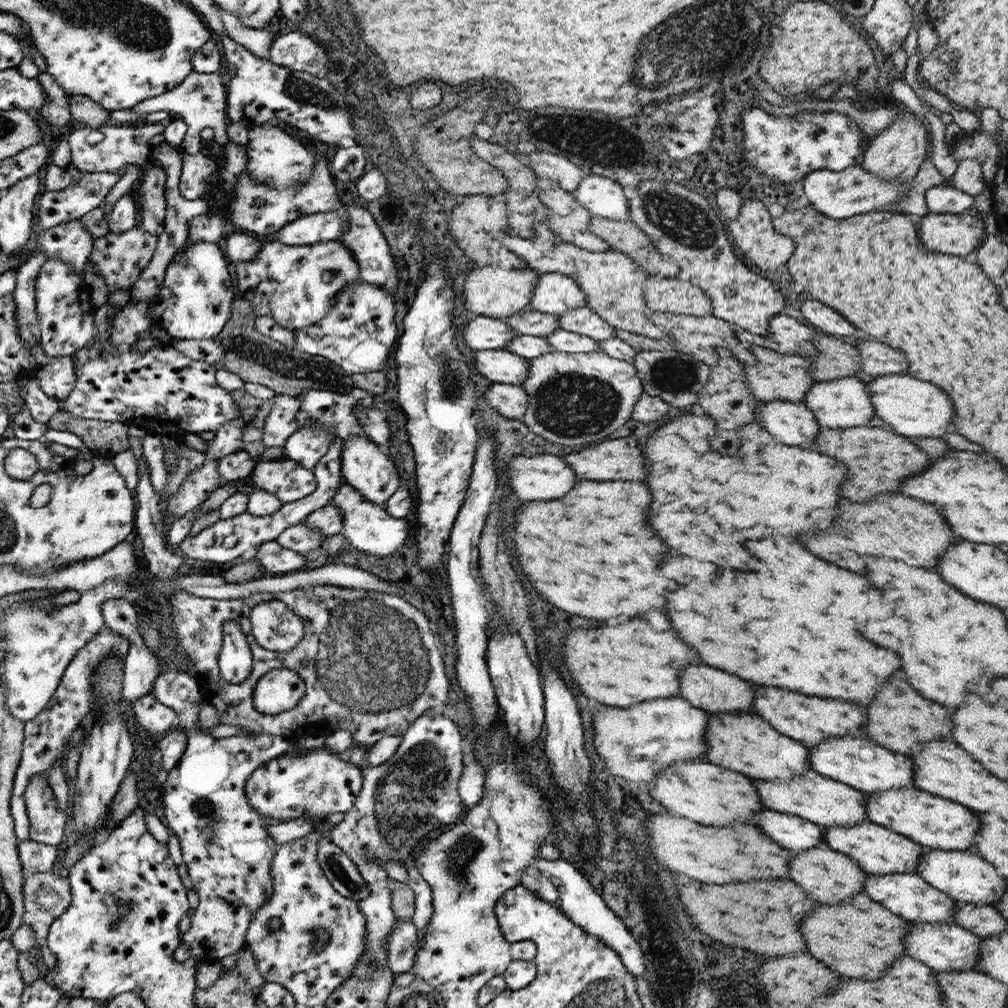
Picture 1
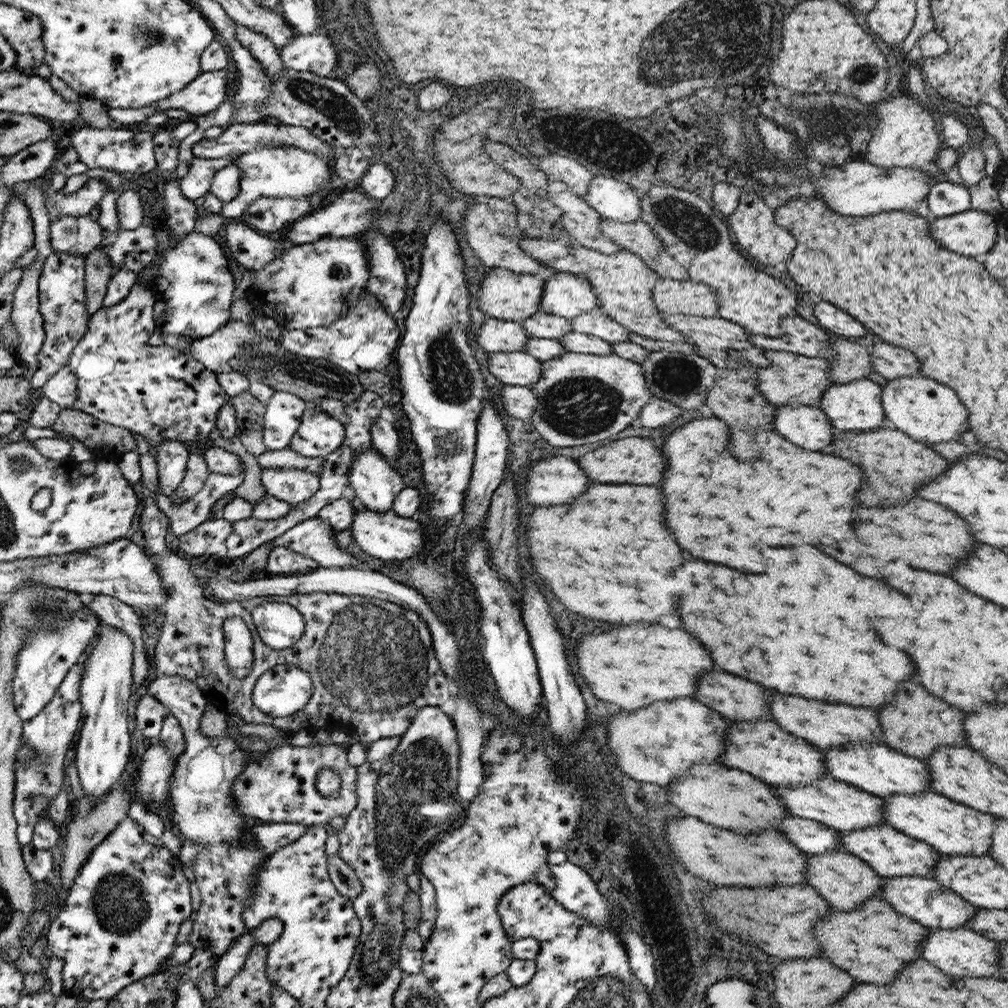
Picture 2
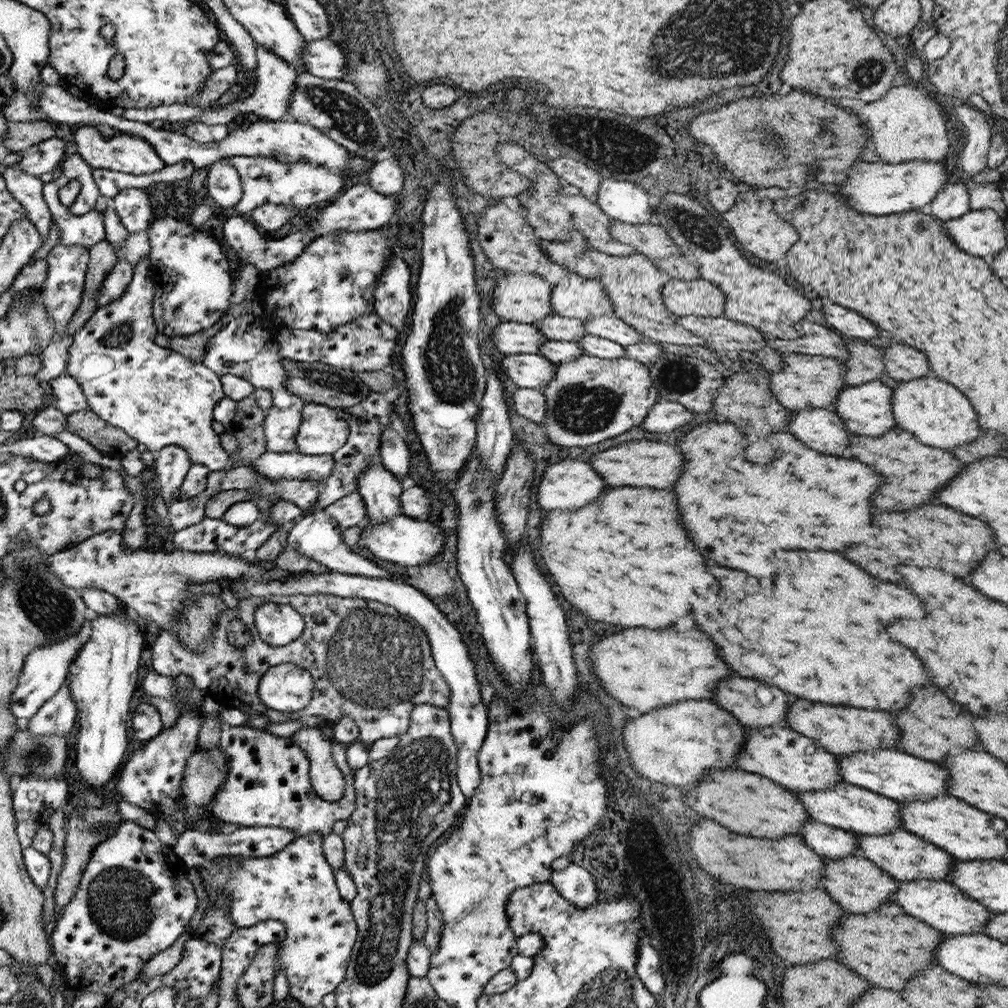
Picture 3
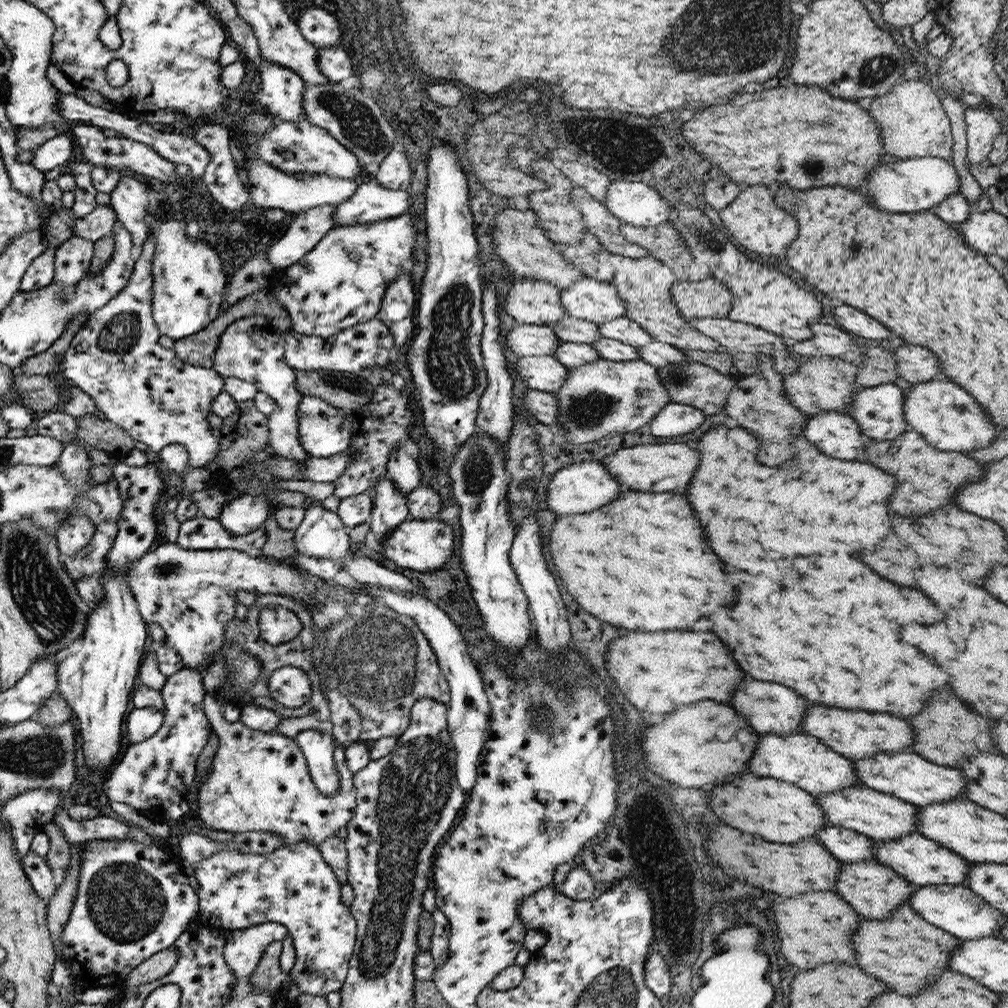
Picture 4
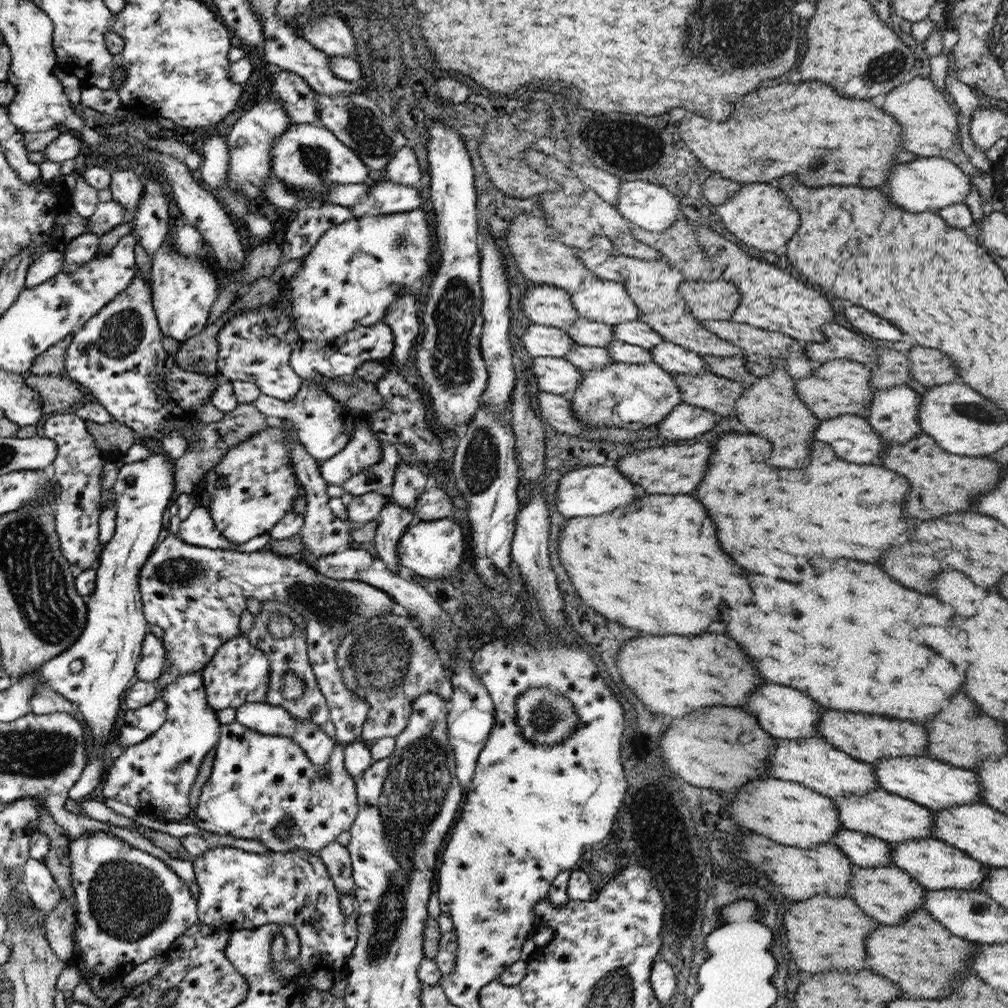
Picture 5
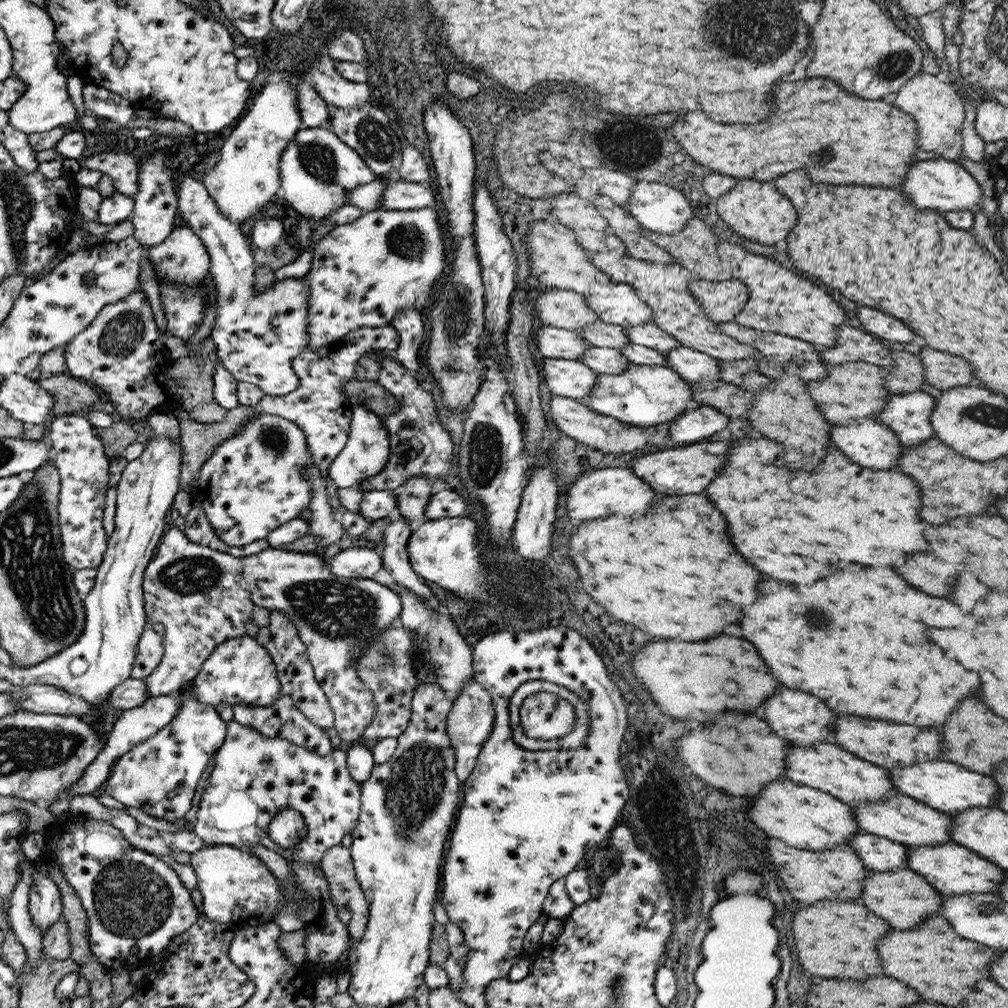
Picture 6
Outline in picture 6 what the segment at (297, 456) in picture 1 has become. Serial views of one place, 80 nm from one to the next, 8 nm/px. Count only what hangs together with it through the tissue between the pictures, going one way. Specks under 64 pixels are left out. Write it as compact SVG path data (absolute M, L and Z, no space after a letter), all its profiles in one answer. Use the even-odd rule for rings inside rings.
M390 324L378 328L360 327L347 334L347 337L332 342L325 348L312 352L304 349L293 361L294 373L298 376L299 386L286 396L268 396L265 394L257 407L268 414L280 415L282 418L295 422L306 436L306 445L312 455L313 463L319 468L322 478L326 481L326 491L333 516L340 520L345 508L338 499L338 486L329 477L332 462L342 452L349 435L351 411L354 403L343 391L345 384L354 377L355 366L366 352L395 350L398 347L398 331Z

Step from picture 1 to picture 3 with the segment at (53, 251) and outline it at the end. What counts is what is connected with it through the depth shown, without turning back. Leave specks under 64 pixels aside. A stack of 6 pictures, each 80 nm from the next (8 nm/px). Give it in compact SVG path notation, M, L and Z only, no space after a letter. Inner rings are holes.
M54 180L43 183L43 198L48 206L51 218L60 232L62 246L82 246L89 250L92 246L106 240L104 214L96 210L83 216L74 216L64 207L56 190L59 186Z

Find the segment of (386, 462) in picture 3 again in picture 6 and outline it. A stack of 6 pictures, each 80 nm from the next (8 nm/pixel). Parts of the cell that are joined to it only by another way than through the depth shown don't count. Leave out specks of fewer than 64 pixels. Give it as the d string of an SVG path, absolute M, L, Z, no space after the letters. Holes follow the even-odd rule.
M411 476L409 480L405 480L404 485L392 492L397 496L396 513L410 523L425 518L426 507L432 496L428 481L423 476Z

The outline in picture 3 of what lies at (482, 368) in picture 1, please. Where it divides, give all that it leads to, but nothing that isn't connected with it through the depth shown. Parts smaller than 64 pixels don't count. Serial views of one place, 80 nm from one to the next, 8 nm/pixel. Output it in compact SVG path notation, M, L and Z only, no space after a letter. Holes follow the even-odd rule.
M540 354L506 355L502 360L502 372L522 388L544 389L551 384L557 366Z

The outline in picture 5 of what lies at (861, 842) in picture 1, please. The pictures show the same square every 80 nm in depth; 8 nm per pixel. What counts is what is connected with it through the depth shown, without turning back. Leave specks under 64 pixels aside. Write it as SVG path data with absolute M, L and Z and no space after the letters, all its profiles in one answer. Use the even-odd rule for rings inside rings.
M926 838L922 840L904 841L894 843L893 845L893 864L901 868L905 873L910 874L920 885L925 886L927 890L980 890L981 882L986 878L988 866L978 862L969 854L955 849L953 846L942 842L936 838Z

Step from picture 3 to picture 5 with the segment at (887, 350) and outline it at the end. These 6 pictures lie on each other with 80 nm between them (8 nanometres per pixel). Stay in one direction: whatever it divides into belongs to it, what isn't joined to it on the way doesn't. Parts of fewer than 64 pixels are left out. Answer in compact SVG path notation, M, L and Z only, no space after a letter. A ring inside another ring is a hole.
M914 344L906 358L911 362L913 379L924 386L960 382L957 366L952 366L952 358L940 354L938 350Z

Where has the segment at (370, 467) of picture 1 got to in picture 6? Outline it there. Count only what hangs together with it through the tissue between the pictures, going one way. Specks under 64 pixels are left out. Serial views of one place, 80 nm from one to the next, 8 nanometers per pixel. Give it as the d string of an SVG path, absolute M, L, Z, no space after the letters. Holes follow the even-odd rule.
M396 513L389 516L391 520L384 529L383 540L386 547L381 552L382 566L394 578L394 582L409 590L412 594L423 598L432 608L441 608L439 598L428 586L428 582L413 569L409 559L407 546L413 530L410 529L410 522L403 516Z

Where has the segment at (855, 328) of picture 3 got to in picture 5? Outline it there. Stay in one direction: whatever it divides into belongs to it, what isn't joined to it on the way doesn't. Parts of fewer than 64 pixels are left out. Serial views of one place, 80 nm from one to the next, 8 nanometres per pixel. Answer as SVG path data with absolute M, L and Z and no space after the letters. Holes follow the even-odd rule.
M860 306L844 308L843 314L846 316L846 322L850 322L850 326L854 326L858 333L861 332L872 336L872 338L887 340L890 343L907 338L900 332L900 329L892 326L888 320L884 320L884 318L868 312Z

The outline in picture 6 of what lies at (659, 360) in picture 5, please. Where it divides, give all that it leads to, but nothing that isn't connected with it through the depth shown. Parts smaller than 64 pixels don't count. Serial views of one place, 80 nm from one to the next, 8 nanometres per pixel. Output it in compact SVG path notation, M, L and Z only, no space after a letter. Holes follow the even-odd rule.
M679 346L678 348L662 353L666 358L667 366L678 371L689 382L701 382L704 389L704 381L712 382L721 378L719 361L706 354Z

